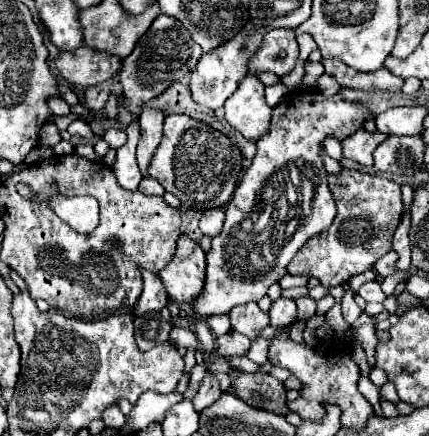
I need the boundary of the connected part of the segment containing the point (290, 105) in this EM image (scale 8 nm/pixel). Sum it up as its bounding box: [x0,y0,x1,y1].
[193,89,375,315]

